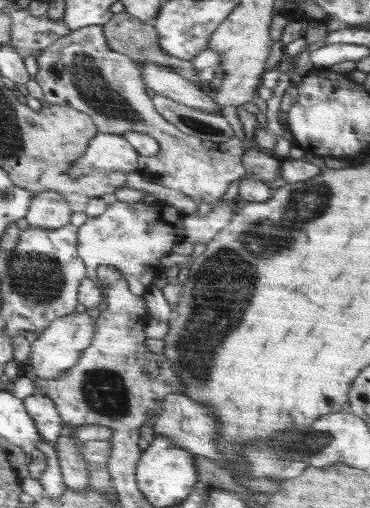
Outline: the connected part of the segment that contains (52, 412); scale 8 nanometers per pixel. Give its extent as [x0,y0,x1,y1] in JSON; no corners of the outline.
[23,392,64,446]

